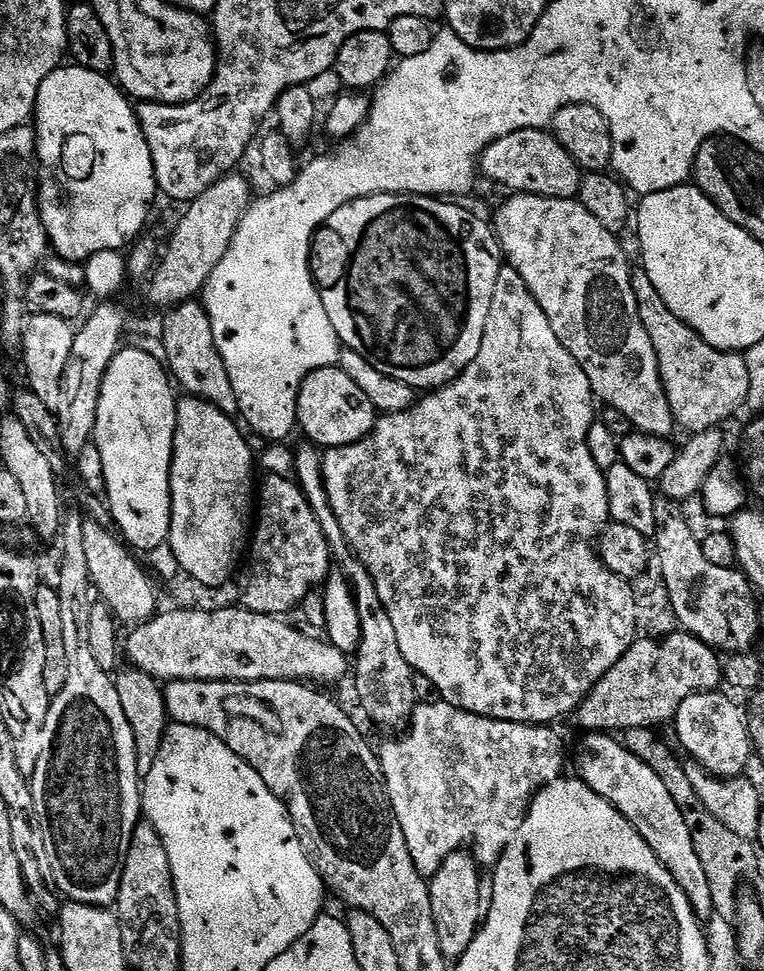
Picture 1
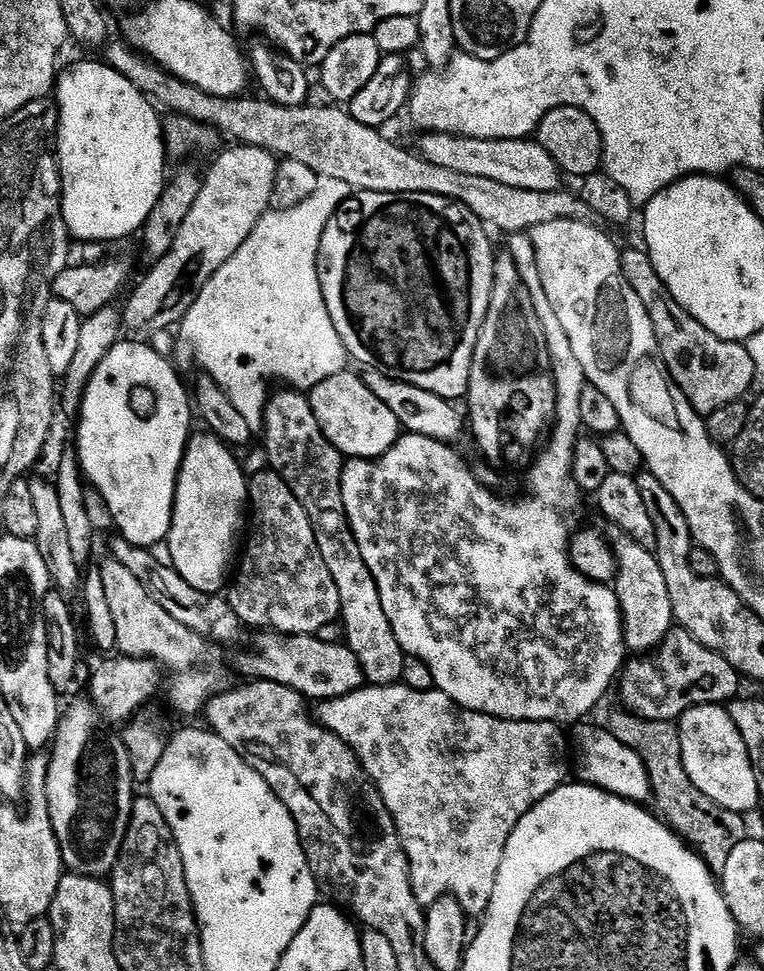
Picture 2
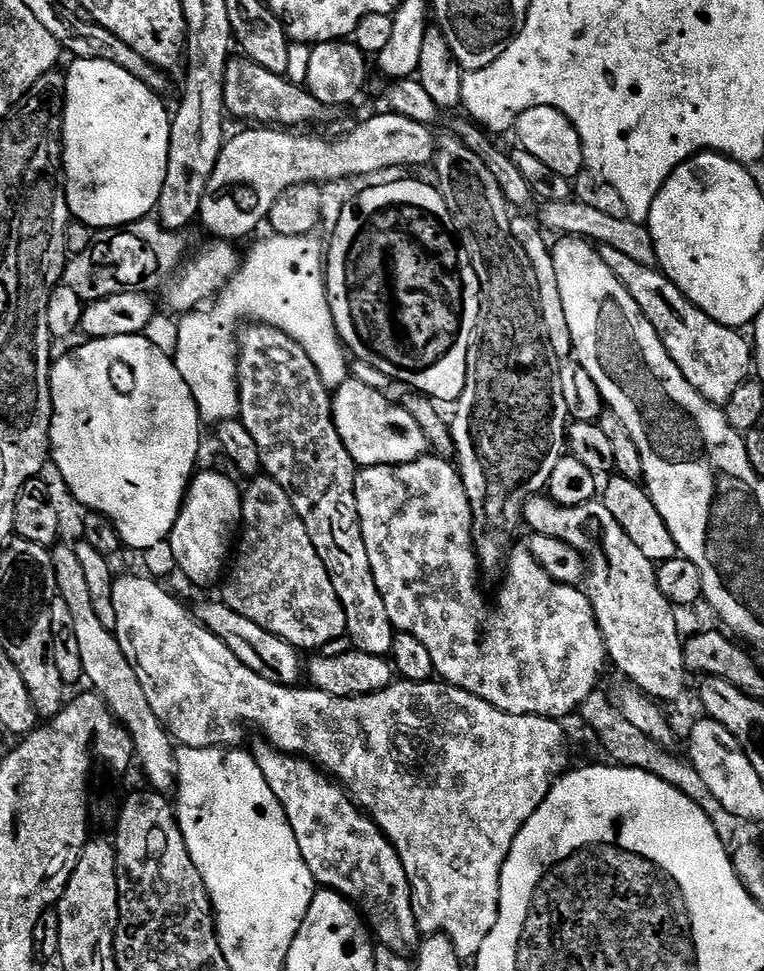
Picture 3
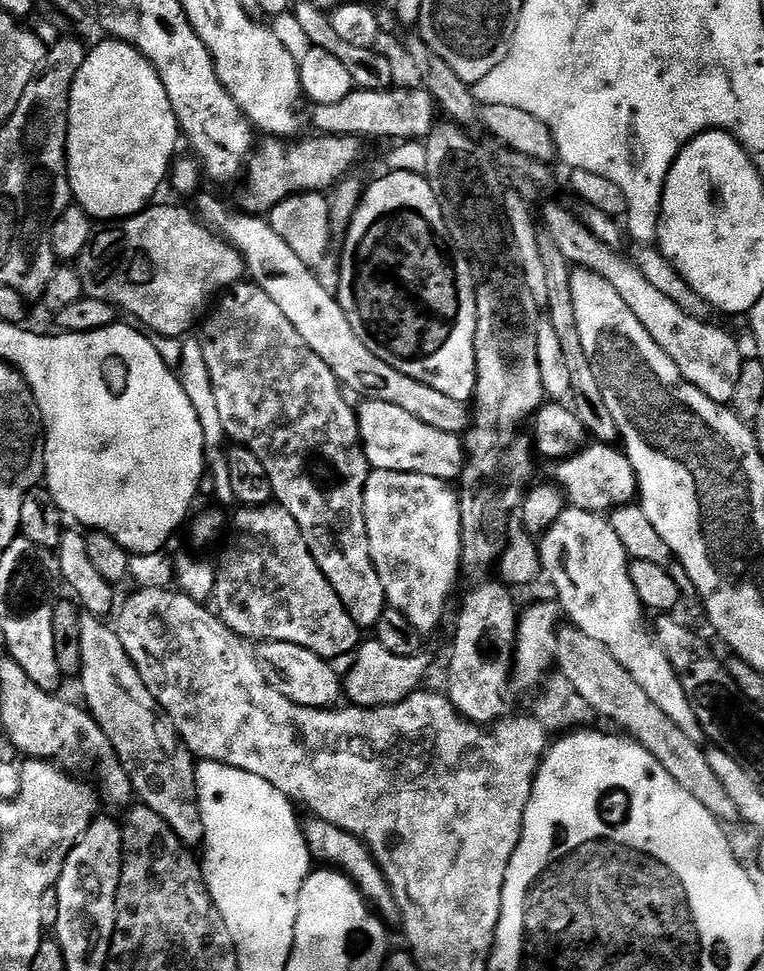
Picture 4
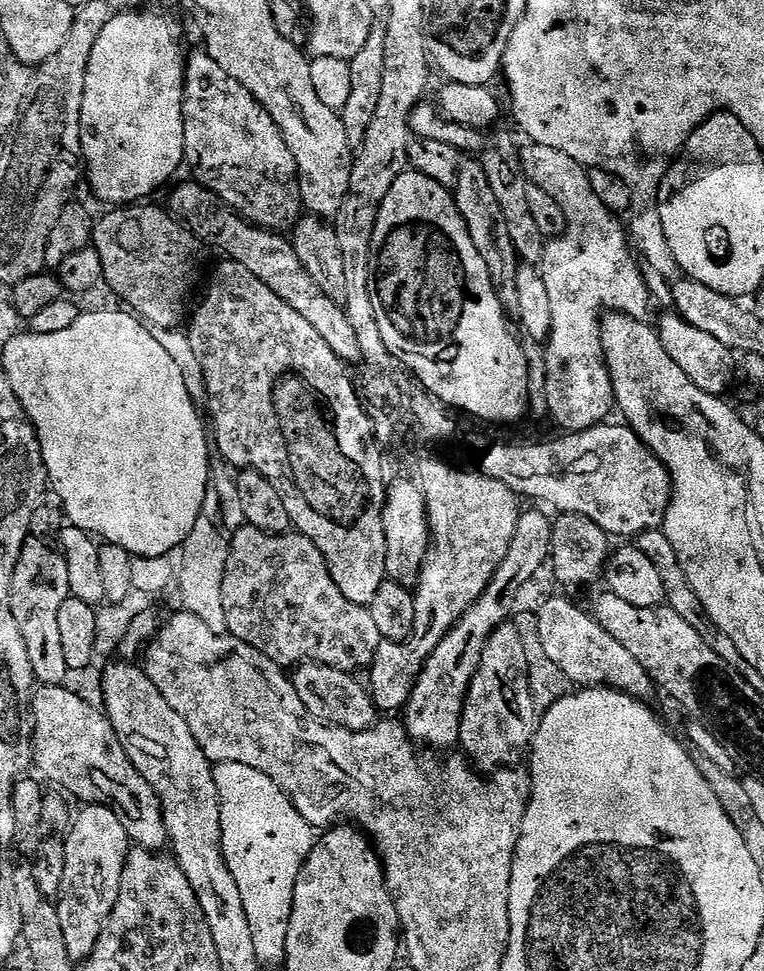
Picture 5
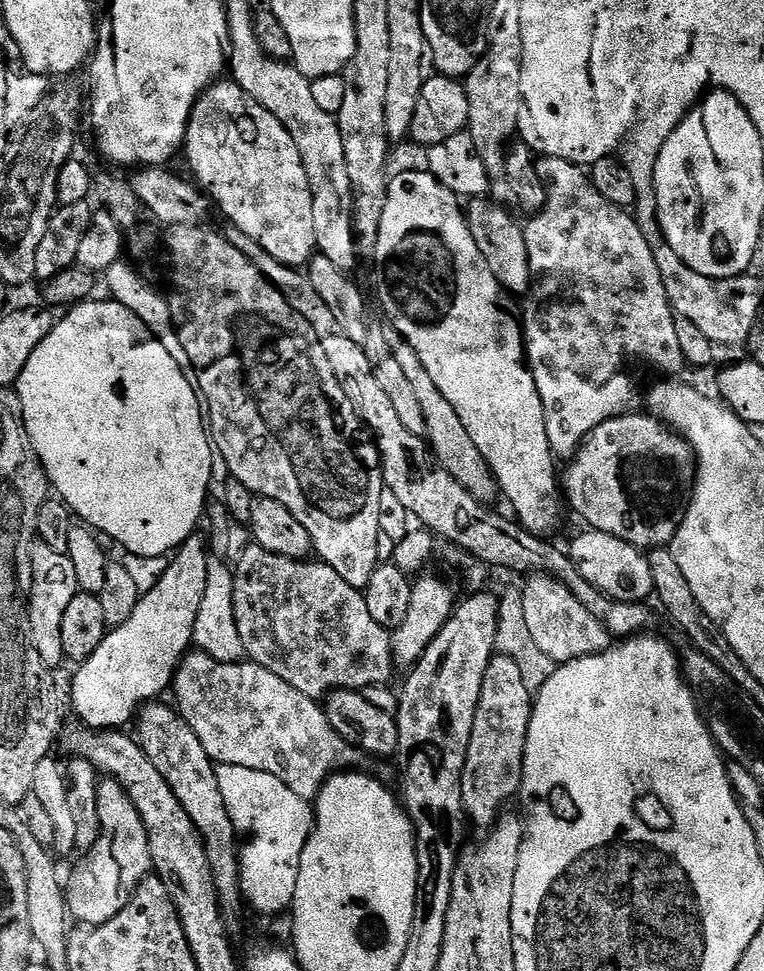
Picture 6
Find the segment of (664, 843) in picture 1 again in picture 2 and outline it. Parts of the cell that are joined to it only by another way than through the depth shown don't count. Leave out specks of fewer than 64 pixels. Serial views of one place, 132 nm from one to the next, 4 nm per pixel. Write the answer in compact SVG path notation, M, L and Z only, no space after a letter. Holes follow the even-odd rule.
M580 722L571 729L570 748L574 753L574 776L581 784L589 784L623 800L644 806L653 799L650 775L642 758L623 742L618 742L607 727Z

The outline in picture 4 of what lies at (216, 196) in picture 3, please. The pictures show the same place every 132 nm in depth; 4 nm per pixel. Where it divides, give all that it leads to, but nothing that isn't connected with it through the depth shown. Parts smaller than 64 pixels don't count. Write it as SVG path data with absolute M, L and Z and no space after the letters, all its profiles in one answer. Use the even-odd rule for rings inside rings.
M312 134L309 140L304 139L289 143L284 138L268 138L261 148L259 145L255 149L242 180L244 189L240 192L239 207L243 211L249 214L267 214L287 196L294 196L298 192L323 193L335 188L355 169L352 167L360 156L361 144L357 137Z

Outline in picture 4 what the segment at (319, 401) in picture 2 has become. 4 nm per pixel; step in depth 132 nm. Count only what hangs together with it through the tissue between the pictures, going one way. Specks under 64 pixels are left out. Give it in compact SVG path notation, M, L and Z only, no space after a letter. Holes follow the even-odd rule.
M369 399L363 403L358 408L360 443L364 445L368 463L375 471L426 474L449 482L459 481L464 475L466 444L460 436L426 426L426 422L414 418L414 414L402 410L402 406Z

